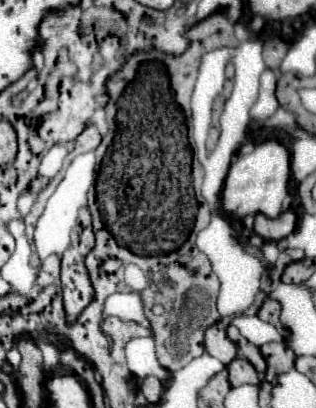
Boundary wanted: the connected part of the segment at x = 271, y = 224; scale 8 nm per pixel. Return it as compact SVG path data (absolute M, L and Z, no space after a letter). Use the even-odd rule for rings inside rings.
M286 211L278 215L276 219L268 219L262 215L256 215L254 219L254 233L260 235L264 241L280 241L288 237L296 227L296 213Z

